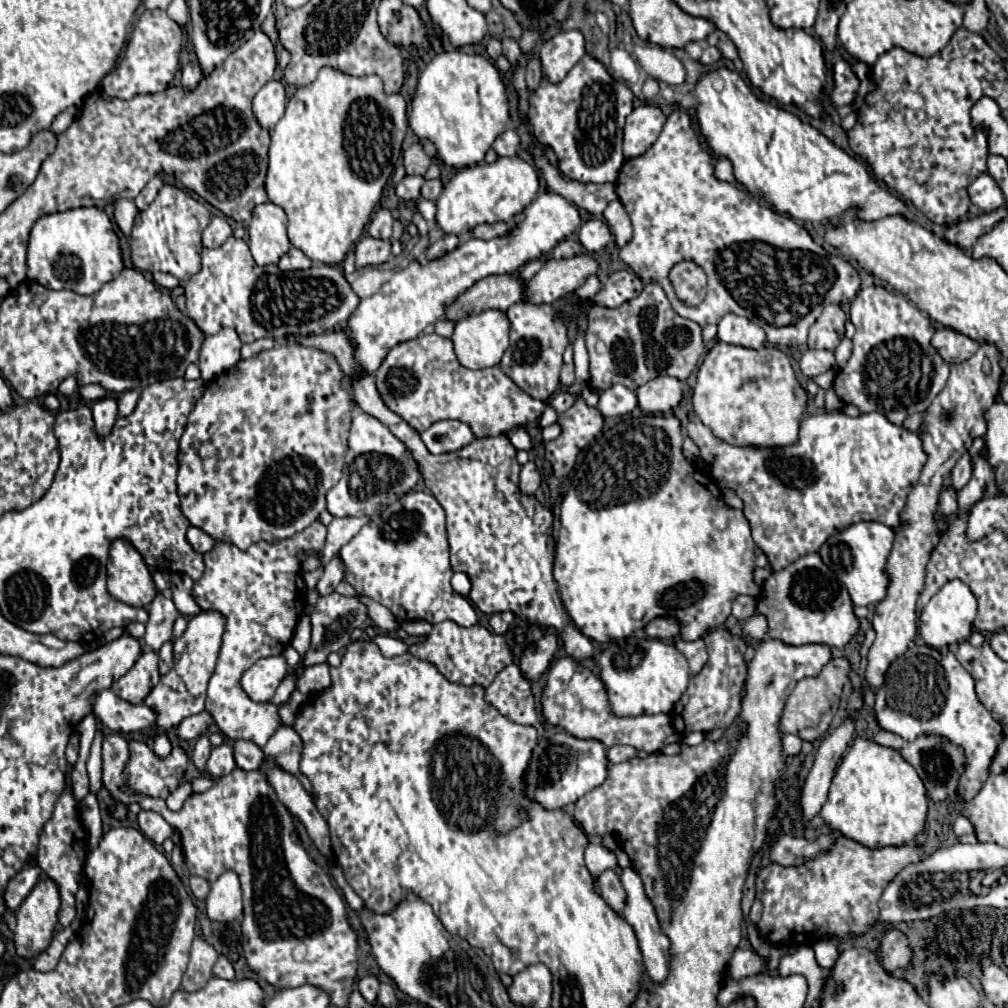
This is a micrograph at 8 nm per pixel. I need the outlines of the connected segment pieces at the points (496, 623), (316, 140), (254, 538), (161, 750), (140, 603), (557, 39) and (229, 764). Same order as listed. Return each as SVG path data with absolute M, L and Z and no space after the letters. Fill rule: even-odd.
M511 612L496 613L489 618L489 625L494 633L505 634L514 619L515 616Z
M323 67L313 83L299 87L289 99L285 115L271 131L269 171L265 189L269 201L287 213L287 233L293 247L301 249L311 261L339 265L357 239L365 233L381 191L391 177L407 133L407 103L397 95L387 95L377 75L351 77L337 69Z
M277 343L271 351L261 351L259 355L251 357L251 359L243 359L237 363L237 367L233 367L231 371L227 371L227 375L215 379L203 393L203 397L197 401L195 409L189 415L189 423L185 427L185 433L181 437L179 443L179 473L177 473L177 487L179 487L179 497L181 497L181 509L185 513L185 517L191 521L191 525L201 527L205 533L209 533L211 537L215 537L217 541L227 541L237 545L241 551L245 551L251 543L257 543L261 539L265 541L281 541L287 539L291 535L295 535L297 531L303 531L303 527L311 525L317 517L293 517L293 507L297 501L297 489L293 485L293 477L301 475L301 479L305 479L305 487L301 487L301 511L323 511L325 509L325 495L327 491L339 481L343 465L345 465L345 449L347 449L347 437L349 437L349 427L351 427L351 419L353 419L353 407L351 407L351 395L347 391L341 389L341 379L343 379L343 371L337 365L335 357L315 349L315 347L305 347L299 343ZM275 497L275 511L281 511L281 519L279 523L265 523L265 519L261 519L261 515L257 515L257 511L263 511L263 499L271 499Z
M157 735L157 737L153 739L153 751L155 751L159 757L167 757L167 755L171 753L171 749L173 749L173 745L171 745L171 741L169 741L167 735Z
M117 539L111 545L107 563L107 591L121 603L131 607L147 607L155 595L155 583L137 549Z
M561 31L543 43L541 67L551 83L559 83L569 69L585 55L585 39L579 31Z
M221 745L221 747L215 747L211 751L209 761L207 761L207 773L213 779L229 775L235 767L237 765L235 765L235 759L233 759L233 749L229 745Z

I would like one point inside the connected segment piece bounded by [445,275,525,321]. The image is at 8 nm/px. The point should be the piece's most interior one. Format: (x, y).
(499, 292)

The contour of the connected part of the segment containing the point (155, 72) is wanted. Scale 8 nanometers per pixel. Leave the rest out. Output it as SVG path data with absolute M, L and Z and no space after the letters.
M163 9L145 11L139 17L137 25L133 27L131 41L127 43L127 49L125 49L125 57L103 79L101 89L109 97L117 97L117 99L131 99L133 95L139 95L139 93L163 91L175 77L181 45L183 45L183 29L167 15L167 11Z

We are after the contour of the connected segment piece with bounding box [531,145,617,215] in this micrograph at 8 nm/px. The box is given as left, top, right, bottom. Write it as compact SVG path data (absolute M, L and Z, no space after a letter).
M531 145L531 155L533 155L533 161L535 161L535 167L539 169L539 173L543 175L543 179L547 181L547 185L555 193L559 193L565 199L569 199L571 203L575 203L577 207L583 207L583 209L587 209L593 215L601 215L605 211L605 207L613 199L617 199L615 183L597 185L597 183L565 181L561 177L561 171L547 161L545 153L537 145Z

